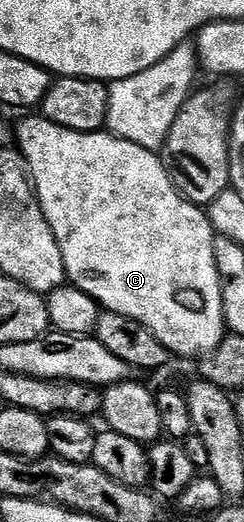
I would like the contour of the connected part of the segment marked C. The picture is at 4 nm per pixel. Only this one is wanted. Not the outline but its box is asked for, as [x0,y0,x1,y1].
[16,117,228,357]

